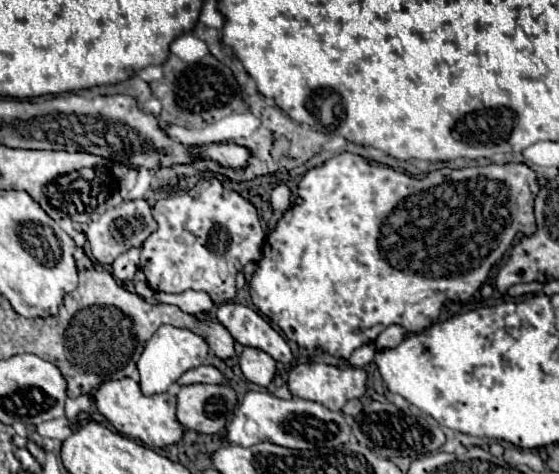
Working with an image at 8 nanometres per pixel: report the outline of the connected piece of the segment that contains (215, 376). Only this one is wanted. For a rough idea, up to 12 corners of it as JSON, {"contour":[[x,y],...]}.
{"contour":[[212,365],[186,371],[178,385],[224,383],[222,373]]}

